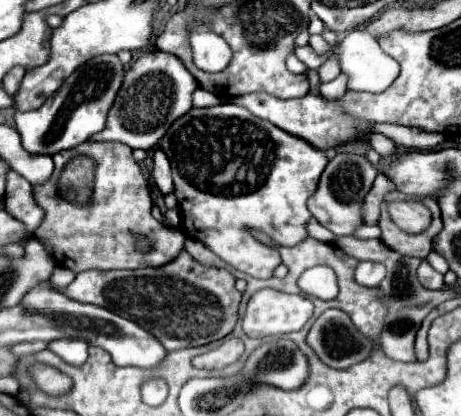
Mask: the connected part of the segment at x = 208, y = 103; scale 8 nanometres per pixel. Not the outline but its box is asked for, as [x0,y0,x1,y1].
[193,87,225,107]

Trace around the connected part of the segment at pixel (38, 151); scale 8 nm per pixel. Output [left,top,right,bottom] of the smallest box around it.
[13,55,123,155]

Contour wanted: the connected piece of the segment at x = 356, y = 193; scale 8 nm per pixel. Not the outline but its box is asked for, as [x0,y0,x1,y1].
[307,153,379,235]

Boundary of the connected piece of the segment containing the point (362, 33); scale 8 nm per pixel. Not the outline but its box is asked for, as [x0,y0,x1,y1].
[331,27,399,93]

